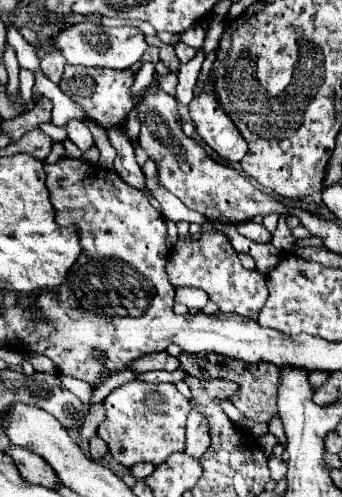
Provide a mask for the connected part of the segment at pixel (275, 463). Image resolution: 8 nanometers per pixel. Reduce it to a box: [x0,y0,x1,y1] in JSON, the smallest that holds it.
[268,457,286,481]

